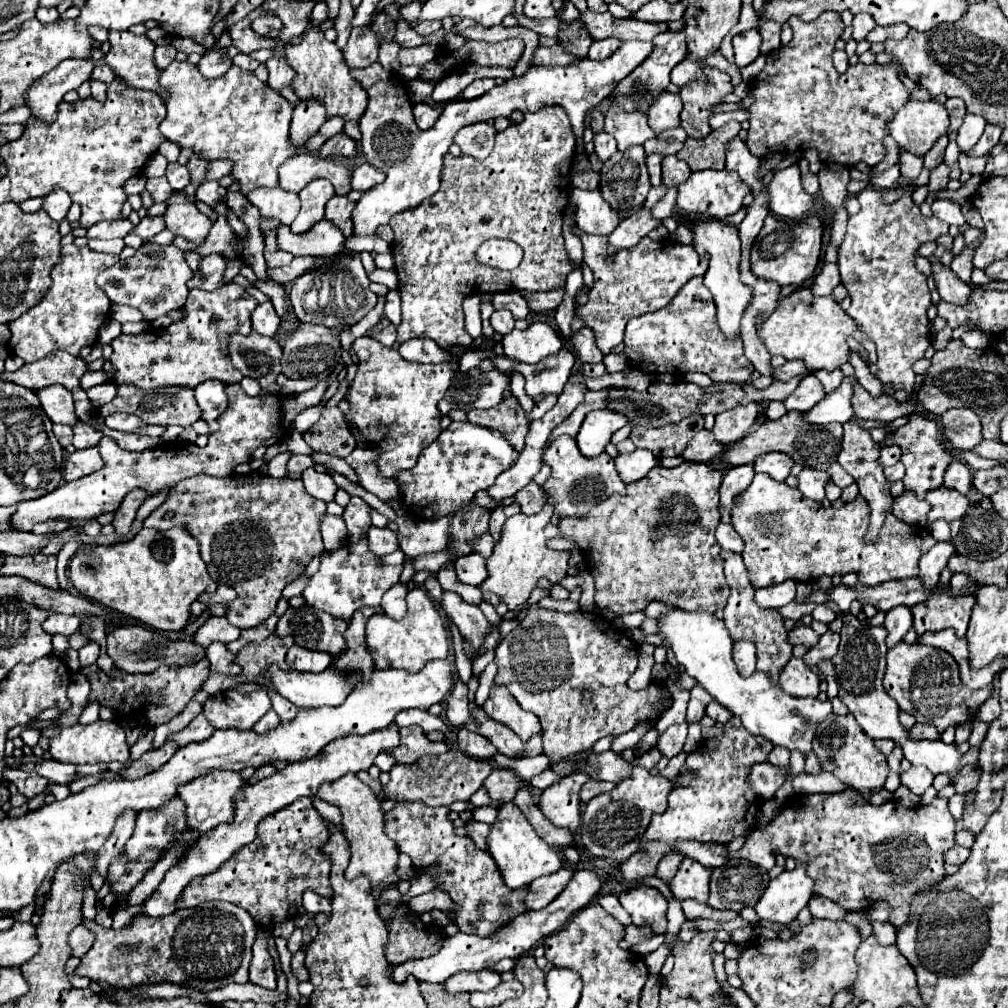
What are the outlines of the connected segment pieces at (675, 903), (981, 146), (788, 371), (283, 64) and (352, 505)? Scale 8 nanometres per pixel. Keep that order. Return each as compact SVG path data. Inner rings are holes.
M675 898L671 903L669 903L667 920L669 920L669 926L667 926L667 938L665 938L665 942L671 942L671 938L679 932L679 928L681 928L683 922L687 920L685 914L683 914L683 910L681 910L681 902Z
M987 124L983 136L979 138L979 144L969 150L969 156L983 156L983 154L987 154L999 142L999 136L1001 136L1001 128Z
M797 360L797 362L787 362L787 364L783 364L781 368L777 368L777 378L779 380L783 380L783 382L787 382L787 380L791 380L791 378L795 378L795 376L801 376L801 374L811 374L811 370L805 366L805 362L801 362L801 360Z
M277 46L275 56L271 60L267 60L267 64L265 64L269 70L267 84L273 90L281 90L285 86L293 88L293 80L295 80L295 72L293 72L293 68L289 68L289 62L285 60L285 56L281 56L281 48L283 46Z
M351 496L349 504L345 506L343 518L345 518L351 540L357 540L361 536L361 532L371 526L369 524L369 506L359 496Z

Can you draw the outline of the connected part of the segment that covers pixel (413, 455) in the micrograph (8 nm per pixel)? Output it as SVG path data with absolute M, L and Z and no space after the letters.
M369 336L357 338L353 342L353 352L359 358L359 368L357 368L353 386L349 388L351 412L347 414L347 420L351 420L363 432L369 444L379 446L383 450L377 462L381 476L395 476L401 470L413 468L417 464L421 450L427 448L441 434L441 426L439 426L441 412L437 410L437 404L443 400L447 388L451 386L451 380L455 378L455 366L459 360L449 360L441 364L409 362L409 360L403 360L395 348L387 348Z

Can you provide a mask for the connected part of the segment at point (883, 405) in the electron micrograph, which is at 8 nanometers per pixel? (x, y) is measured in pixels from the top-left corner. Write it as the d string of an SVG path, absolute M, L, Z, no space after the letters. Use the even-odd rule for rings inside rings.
M857 386L857 392L853 394L853 408L855 408L855 418L861 420L881 420L881 422L891 422L901 416L909 416L915 412L915 400L905 400L899 402L893 396L881 394L881 396L871 396L863 386Z

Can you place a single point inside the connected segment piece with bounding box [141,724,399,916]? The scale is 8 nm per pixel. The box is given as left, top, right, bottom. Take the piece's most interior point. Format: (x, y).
(355, 753)

